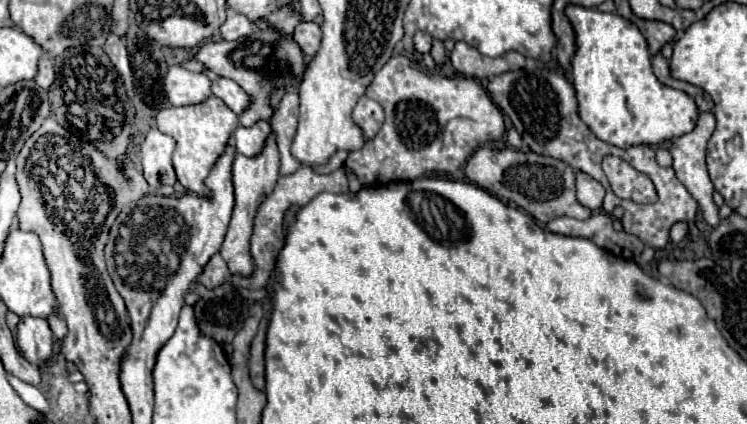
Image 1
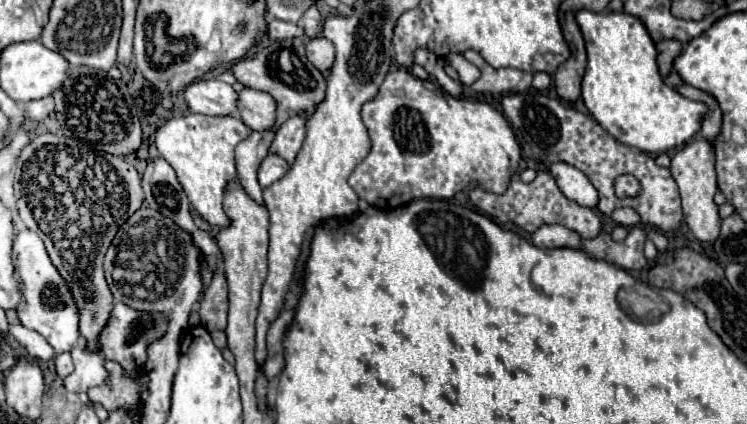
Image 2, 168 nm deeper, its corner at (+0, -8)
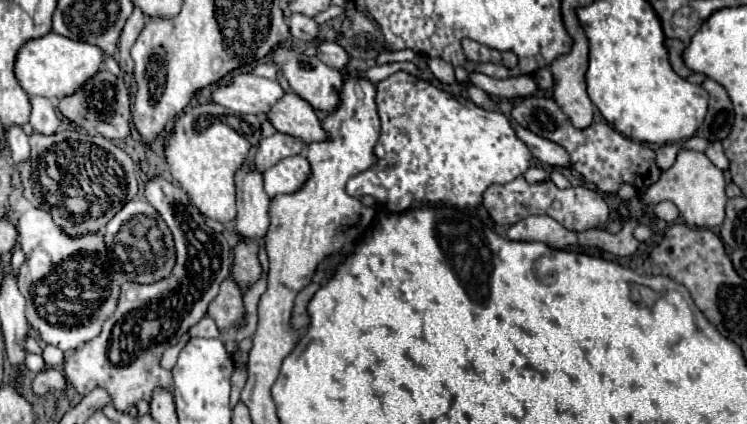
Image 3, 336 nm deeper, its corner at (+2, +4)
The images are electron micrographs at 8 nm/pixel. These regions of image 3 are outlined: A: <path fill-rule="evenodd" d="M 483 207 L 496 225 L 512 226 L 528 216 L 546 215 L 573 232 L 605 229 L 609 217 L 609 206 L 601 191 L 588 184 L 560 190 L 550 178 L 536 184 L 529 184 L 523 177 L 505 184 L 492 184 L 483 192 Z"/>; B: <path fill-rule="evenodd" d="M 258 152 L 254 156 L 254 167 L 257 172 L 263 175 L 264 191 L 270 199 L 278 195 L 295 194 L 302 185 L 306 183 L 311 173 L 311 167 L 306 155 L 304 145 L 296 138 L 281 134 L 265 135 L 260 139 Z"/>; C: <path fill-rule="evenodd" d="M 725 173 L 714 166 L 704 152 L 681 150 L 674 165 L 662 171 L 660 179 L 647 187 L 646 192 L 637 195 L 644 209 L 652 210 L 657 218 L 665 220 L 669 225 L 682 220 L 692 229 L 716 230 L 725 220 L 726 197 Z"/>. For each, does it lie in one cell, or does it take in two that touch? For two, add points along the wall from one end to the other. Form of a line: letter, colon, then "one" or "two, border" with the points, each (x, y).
A: one
B: two, border (303, 154), (300, 153), (280, 159), (269, 167), (263, 175)
C: two, border (651, 208), (658, 202), (668, 199), (677, 207), (680, 219)

